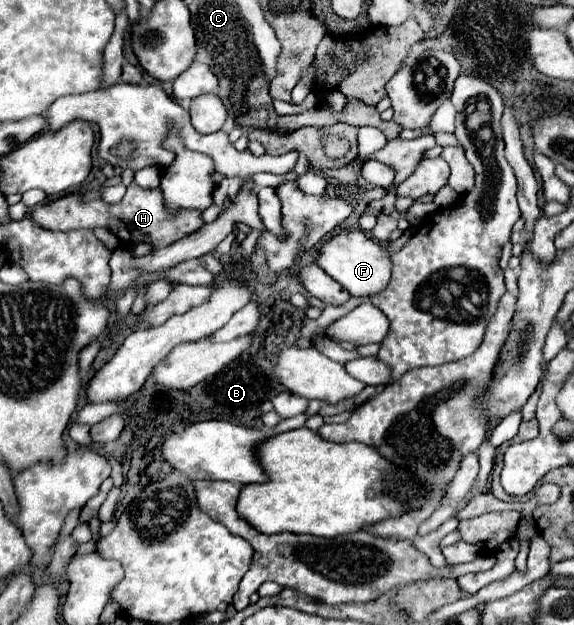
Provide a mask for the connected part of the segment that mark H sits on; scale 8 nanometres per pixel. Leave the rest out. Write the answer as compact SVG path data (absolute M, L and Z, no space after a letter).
M130 184L126 190L126 196L118 204L106 204L102 198L84 202L84 194L74 192L66 194L60 200L54 200L50 204L38 206L30 212L36 224L50 230L74 230L74 228L106 228L114 232L114 236L124 246L136 246L136 244L150 244L152 252L158 248L166 248L166 244L174 244L174 240L188 236L204 226L202 212L196 210L182 210L182 212L170 212L166 208L166 202L162 200L162 188L140 188L138 184Z

